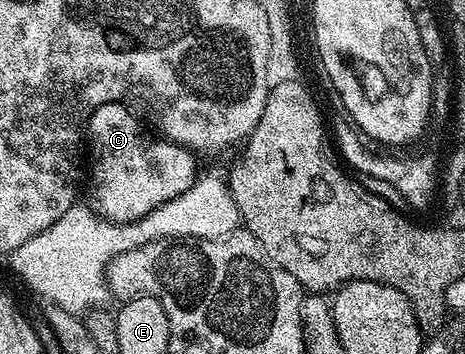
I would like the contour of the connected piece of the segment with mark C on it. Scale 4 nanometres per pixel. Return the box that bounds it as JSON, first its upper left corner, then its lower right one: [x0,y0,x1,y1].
[85,103,197,221]

